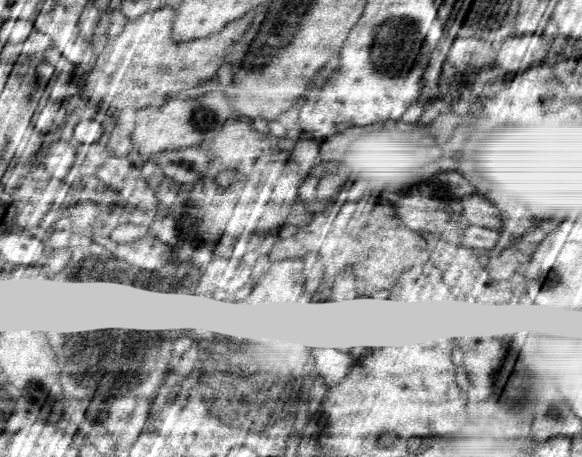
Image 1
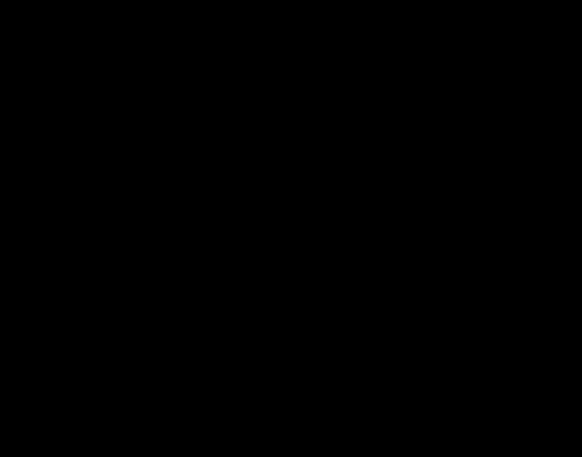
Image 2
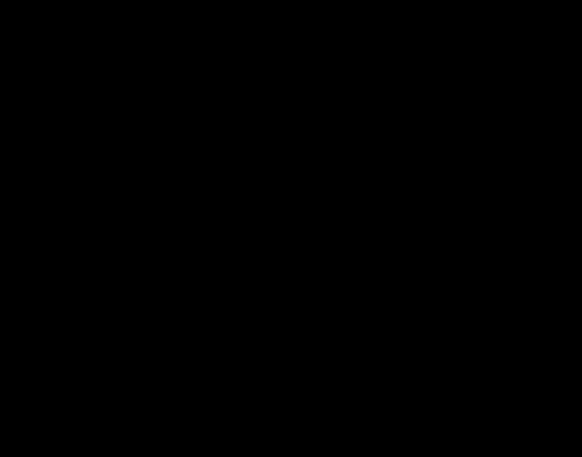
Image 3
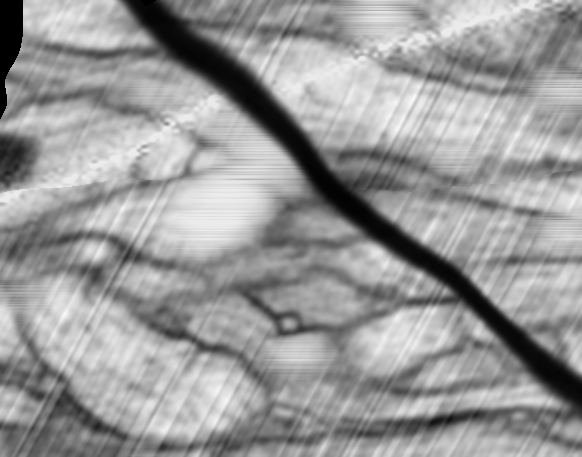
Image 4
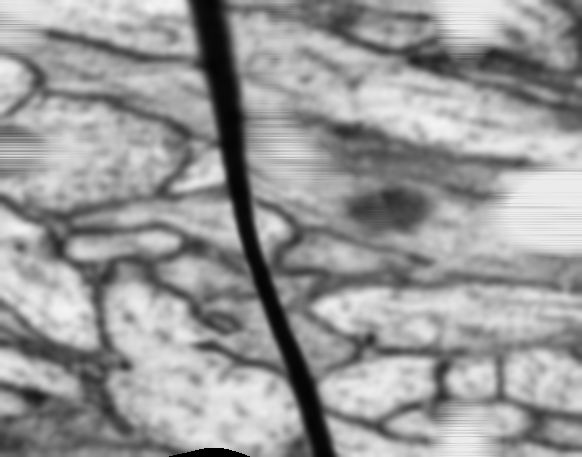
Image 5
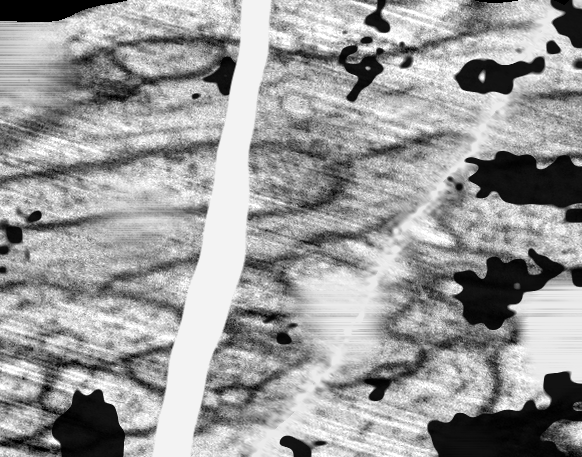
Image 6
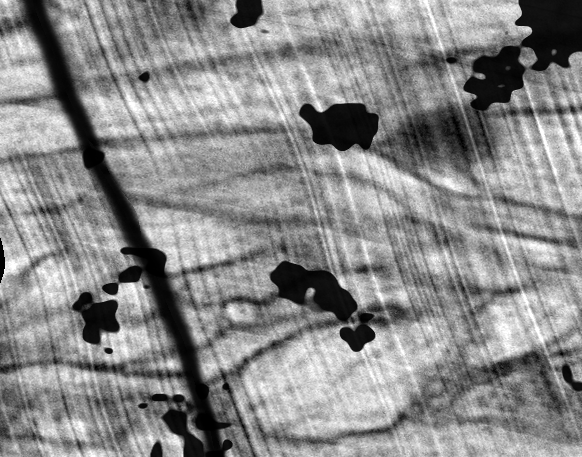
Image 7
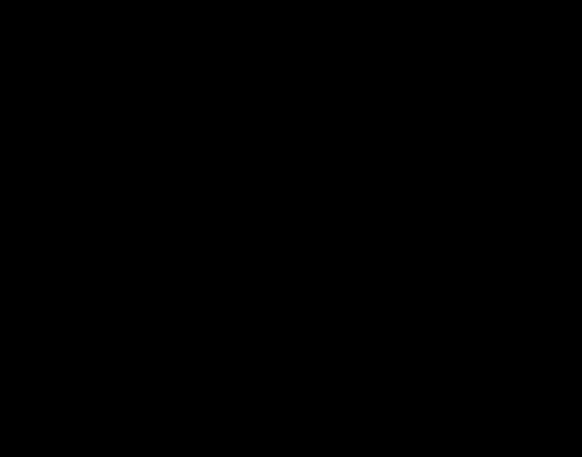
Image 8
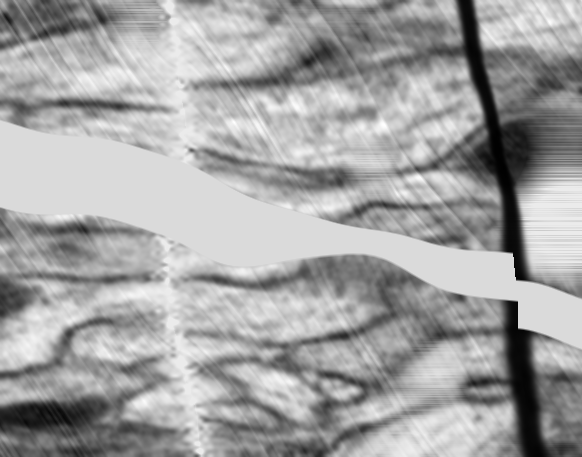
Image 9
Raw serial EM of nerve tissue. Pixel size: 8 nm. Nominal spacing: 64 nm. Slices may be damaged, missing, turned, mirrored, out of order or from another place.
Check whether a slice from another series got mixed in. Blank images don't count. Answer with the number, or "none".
1

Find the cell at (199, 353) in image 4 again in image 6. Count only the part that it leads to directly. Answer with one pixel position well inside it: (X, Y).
(372, 439)

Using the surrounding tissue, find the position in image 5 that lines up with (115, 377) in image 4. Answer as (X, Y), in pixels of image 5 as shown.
(146, 380)

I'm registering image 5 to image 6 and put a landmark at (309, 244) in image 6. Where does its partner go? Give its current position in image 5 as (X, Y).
(256, 194)

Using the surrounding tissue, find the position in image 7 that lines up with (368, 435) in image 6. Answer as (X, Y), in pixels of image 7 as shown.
(357, 371)

